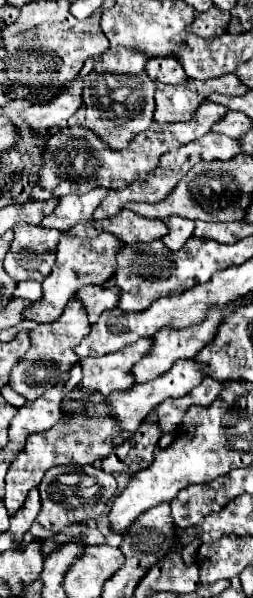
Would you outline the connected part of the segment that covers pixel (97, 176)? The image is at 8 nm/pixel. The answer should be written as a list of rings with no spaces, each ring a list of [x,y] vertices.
[[[202,103],[200,109],[192,115],[190,121],[184,123],[172,123],[172,125],[158,125],[152,123],[146,131],[138,133],[128,147],[122,151],[114,151],[108,145],[102,145],[100,137],[86,129],[84,125],[66,125],[58,133],[54,133],[46,147],[44,147],[44,167],[40,167],[38,173],[38,183],[32,187],[32,193],[28,195],[28,201],[48,201],[52,197],[60,197],[70,193],[70,185],[78,181],[90,181],[96,187],[106,187],[106,189],[124,189],[128,183],[132,183],[138,177],[146,177],[158,159],[168,153],[172,147],[186,145],[190,141],[200,139],[210,131],[210,127],[224,117],[226,107],[216,105],[216,103]]]

